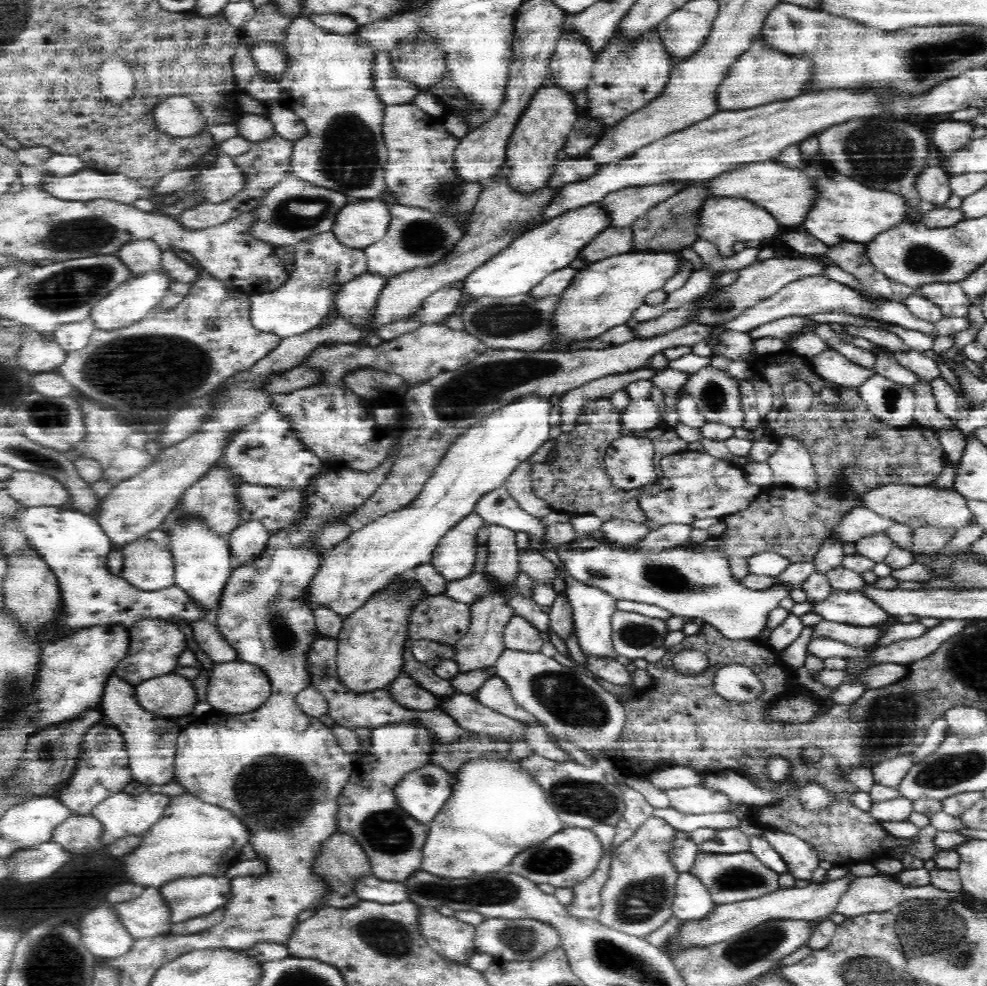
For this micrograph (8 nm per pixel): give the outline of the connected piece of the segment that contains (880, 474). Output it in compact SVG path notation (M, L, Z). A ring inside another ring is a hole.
M790 350L784 351L782 358L779 355L766 356L767 365L760 375L771 384L774 393L774 404L763 422L768 425L770 433L774 430L774 436L794 437L808 449L817 473L816 490L770 489L768 494L782 502L762 502L762 494L758 494L748 508L725 517L726 528L720 536L710 537L701 543L690 540L677 544L678 548L694 552L719 548L729 560L732 576L740 581L749 574L748 558L766 551L785 556L791 563L813 562L832 530L842 522L848 511L860 506L859 498L869 490L890 484L914 488L931 485L943 472L945 452L932 429L914 428L914 424L908 425L908 428L880 426L874 422L874 415L868 412L856 388L840 387L840 404L828 408L817 399L826 382L813 371L808 360ZM794 381L809 383L815 392L815 406L811 413L791 413L787 407L782 386ZM846 422L850 428L842 426Z

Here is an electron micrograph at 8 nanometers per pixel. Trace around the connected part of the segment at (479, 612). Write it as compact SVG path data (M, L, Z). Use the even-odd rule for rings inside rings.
M491 596L479 598L478 601L469 605L471 619L469 631L454 645L455 656L451 659L458 665L461 674L476 670L487 670L493 666L495 660L505 649L502 631L507 620L514 616L514 611L510 605L506 605L506 597Z

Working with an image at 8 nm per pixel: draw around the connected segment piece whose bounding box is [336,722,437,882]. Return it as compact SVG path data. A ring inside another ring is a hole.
M398 722L371 729L372 748L366 754L352 754L355 777L342 789L340 822L336 833L350 834L367 853L372 875L380 880L405 881L422 866L428 826L421 825L396 804L393 787L404 774L430 763L430 744L437 741L432 730L418 722Z

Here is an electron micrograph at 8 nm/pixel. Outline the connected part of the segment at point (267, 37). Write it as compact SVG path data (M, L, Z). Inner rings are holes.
M266 2L255 9L252 20L240 31L242 42L249 46L258 42L284 42L291 23L288 15L276 9L273 2Z

